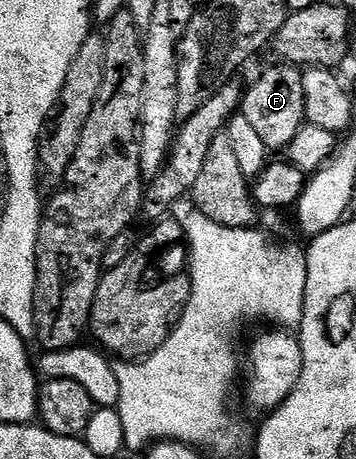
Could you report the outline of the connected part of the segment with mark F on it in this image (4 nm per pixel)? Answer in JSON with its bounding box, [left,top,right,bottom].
[241,63,307,151]

